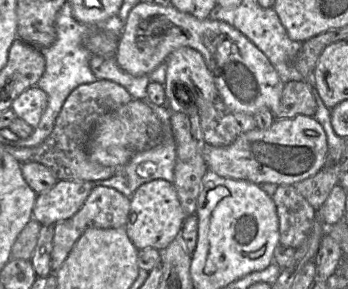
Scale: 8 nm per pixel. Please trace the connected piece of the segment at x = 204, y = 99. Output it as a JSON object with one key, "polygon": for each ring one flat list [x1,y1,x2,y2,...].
{"polygon":[[181,47,173,51,164,62,167,67,164,83,166,107,172,111,173,90,184,89,194,94,194,103,200,110,220,98,213,75,203,56,195,49]]}

